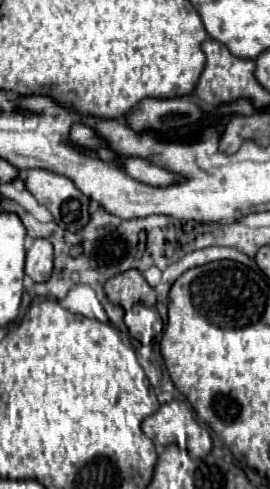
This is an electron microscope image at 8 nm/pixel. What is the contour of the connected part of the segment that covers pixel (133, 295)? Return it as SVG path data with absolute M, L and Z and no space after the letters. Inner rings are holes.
M127 270L125 274L109 278L105 284L105 294L113 304L123 306L125 310L143 300L149 300L149 306L155 306L155 290L147 284L139 270Z

